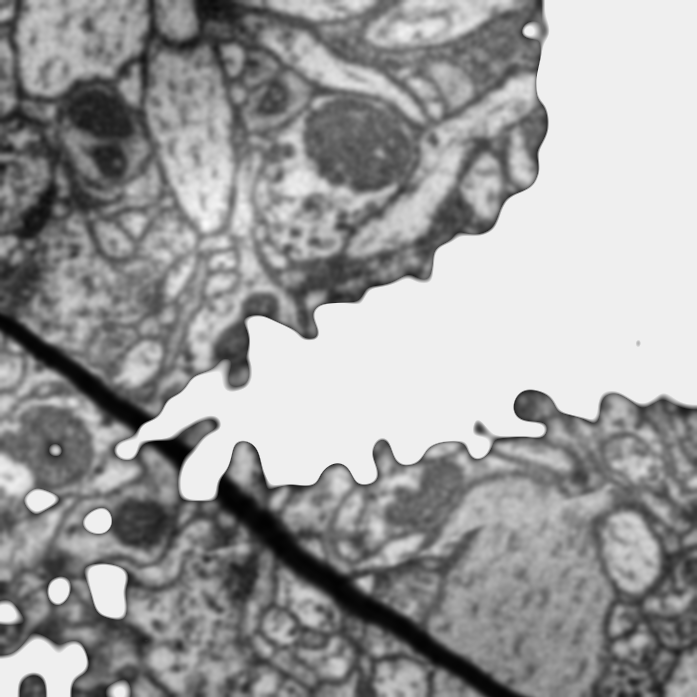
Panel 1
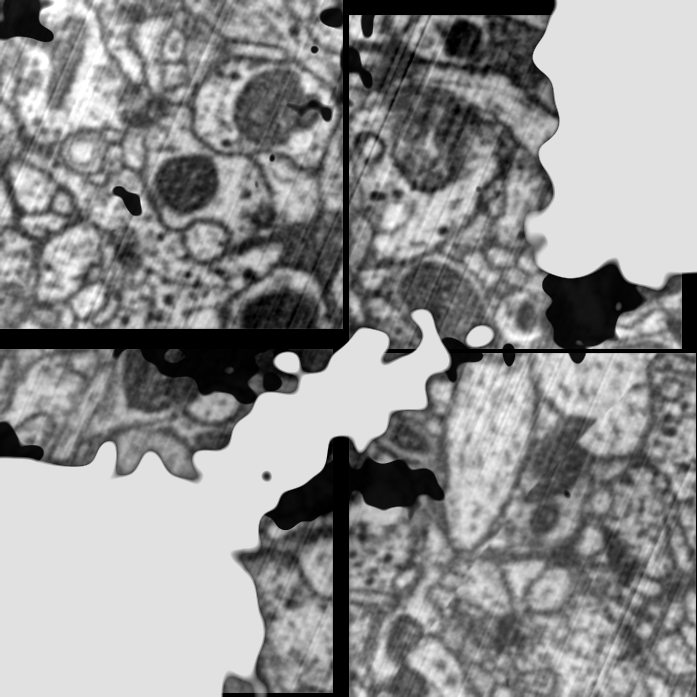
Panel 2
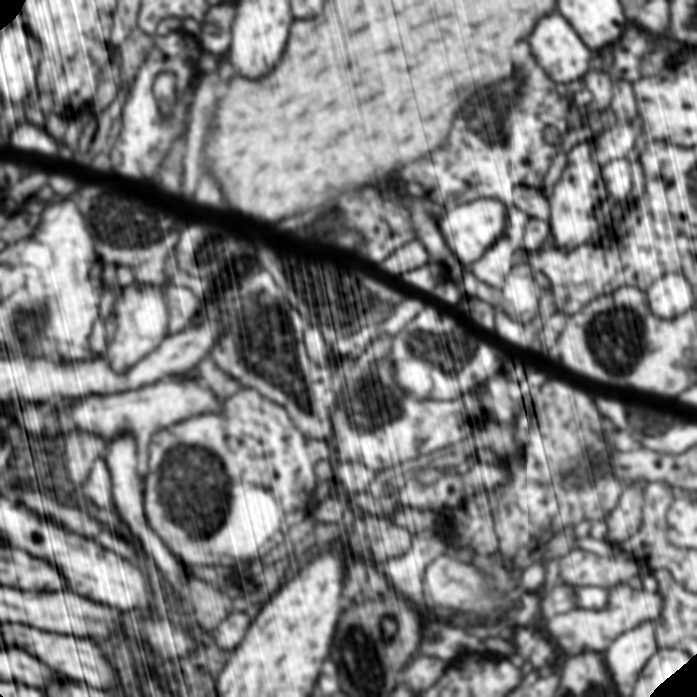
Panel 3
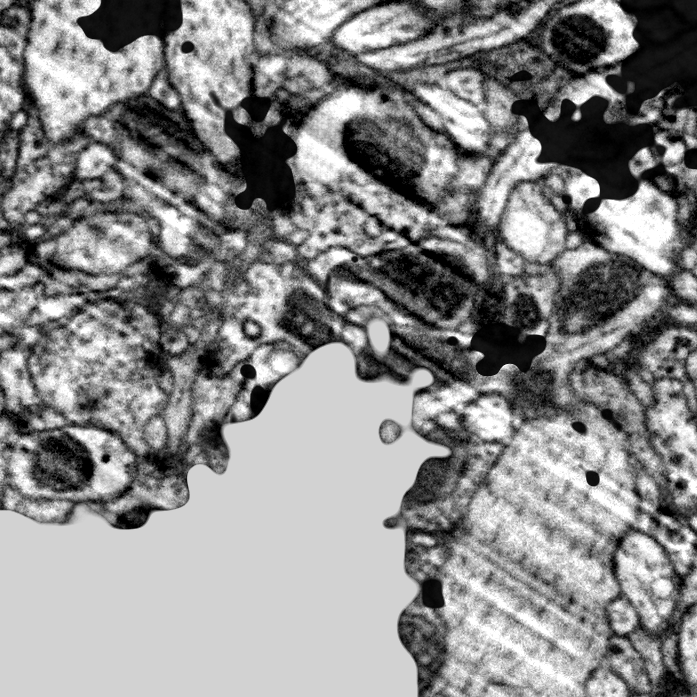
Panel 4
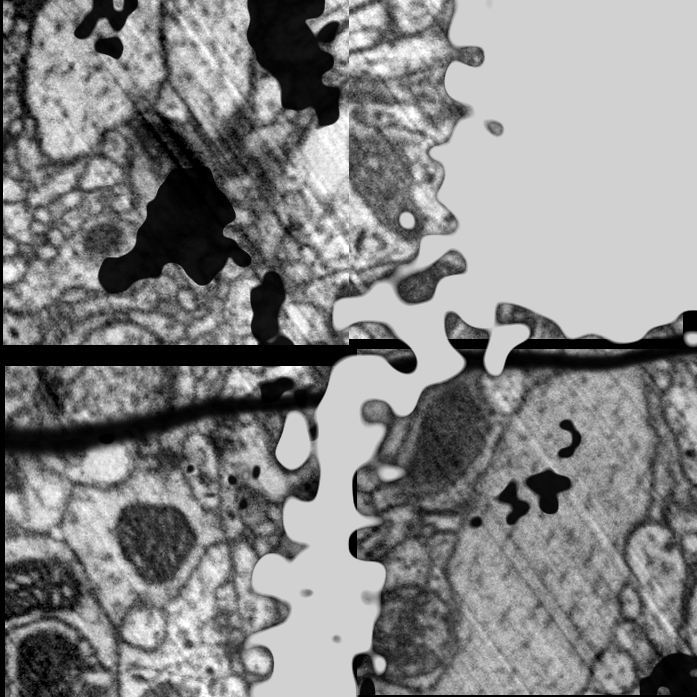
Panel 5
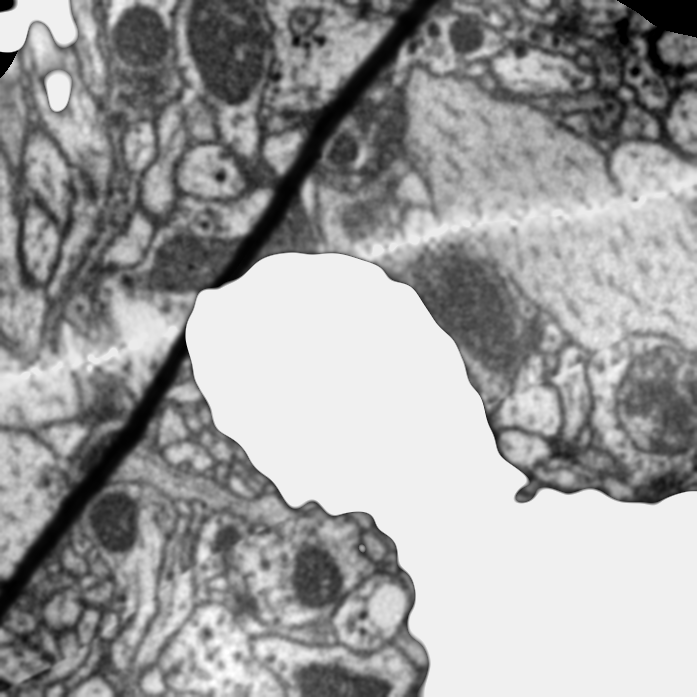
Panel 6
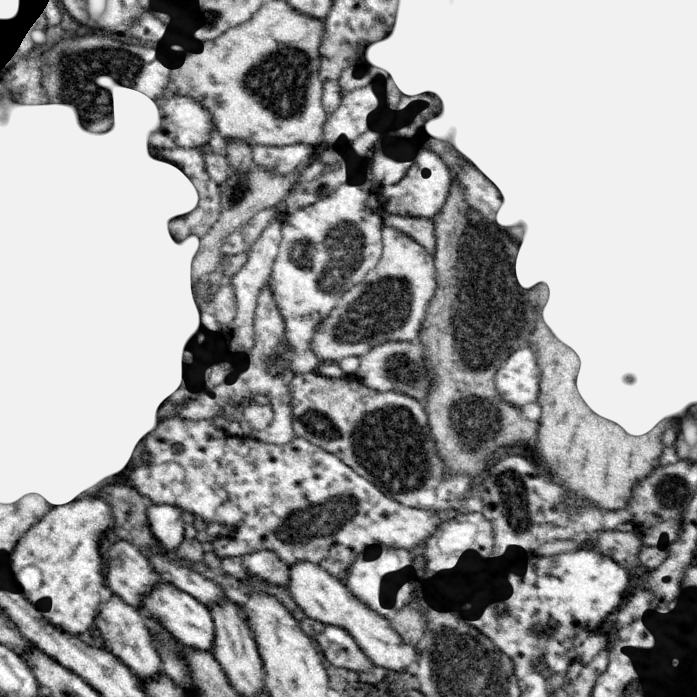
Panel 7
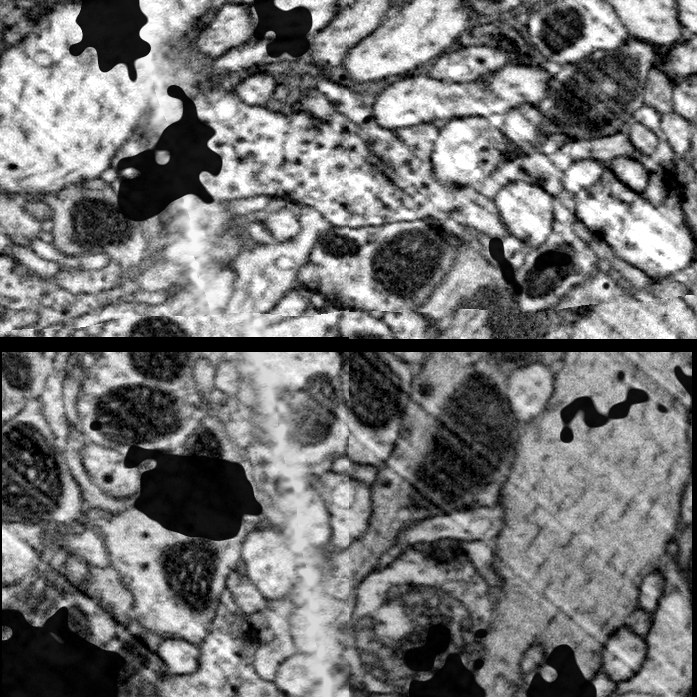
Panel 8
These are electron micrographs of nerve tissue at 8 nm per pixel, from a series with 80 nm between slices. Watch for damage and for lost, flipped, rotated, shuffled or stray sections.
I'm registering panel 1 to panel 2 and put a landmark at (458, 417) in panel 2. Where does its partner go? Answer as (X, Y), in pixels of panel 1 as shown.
(220, 88)

